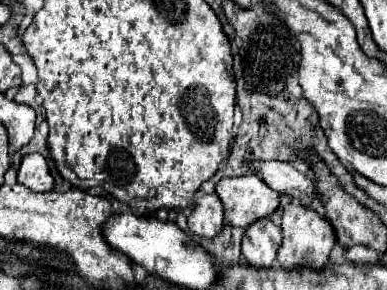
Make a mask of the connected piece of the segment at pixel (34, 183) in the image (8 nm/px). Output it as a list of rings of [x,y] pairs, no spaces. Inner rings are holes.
[[[31,153],[23,159],[23,163],[17,171],[17,179],[19,179],[21,185],[25,185],[25,187],[29,187],[31,191],[37,191],[37,193],[53,191],[53,187],[55,187],[47,159],[39,153]]]

